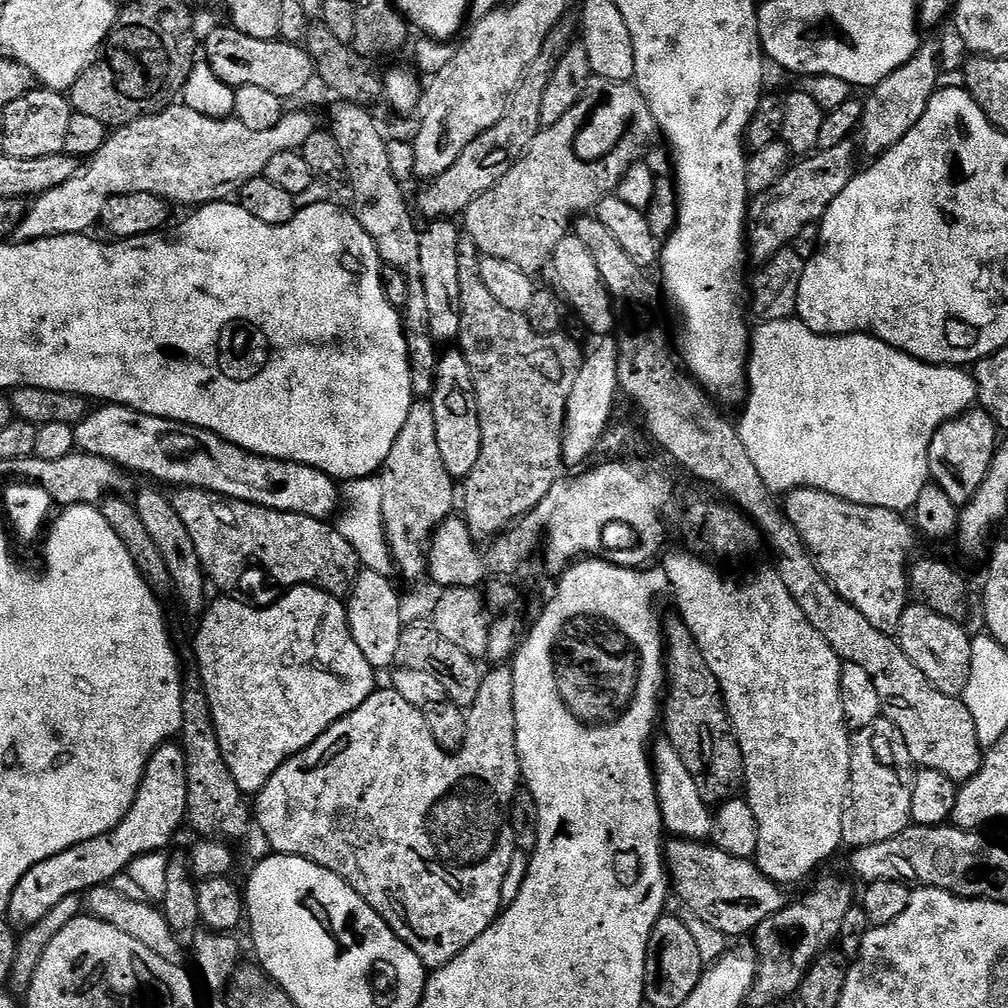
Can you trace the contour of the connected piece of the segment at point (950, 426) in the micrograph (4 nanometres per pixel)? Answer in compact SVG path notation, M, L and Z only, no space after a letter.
M972 410L955 420L948 420L934 434L928 455L928 474L931 483L946 490L946 498L963 506L978 494L978 486L986 482L990 462L998 447L998 429L994 418L983 410Z

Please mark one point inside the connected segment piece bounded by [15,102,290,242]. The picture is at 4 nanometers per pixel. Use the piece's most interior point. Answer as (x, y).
(185, 158)

